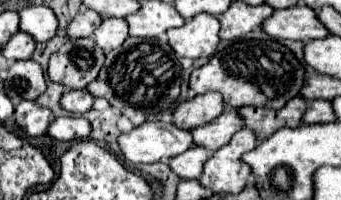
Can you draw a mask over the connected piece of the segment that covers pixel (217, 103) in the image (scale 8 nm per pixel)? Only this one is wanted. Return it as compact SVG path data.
M218 92L200 94L188 102L178 104L172 110L172 122L182 130L190 130L190 128L202 126L202 124L214 120L216 116L220 116L222 106L224 106L224 102Z

